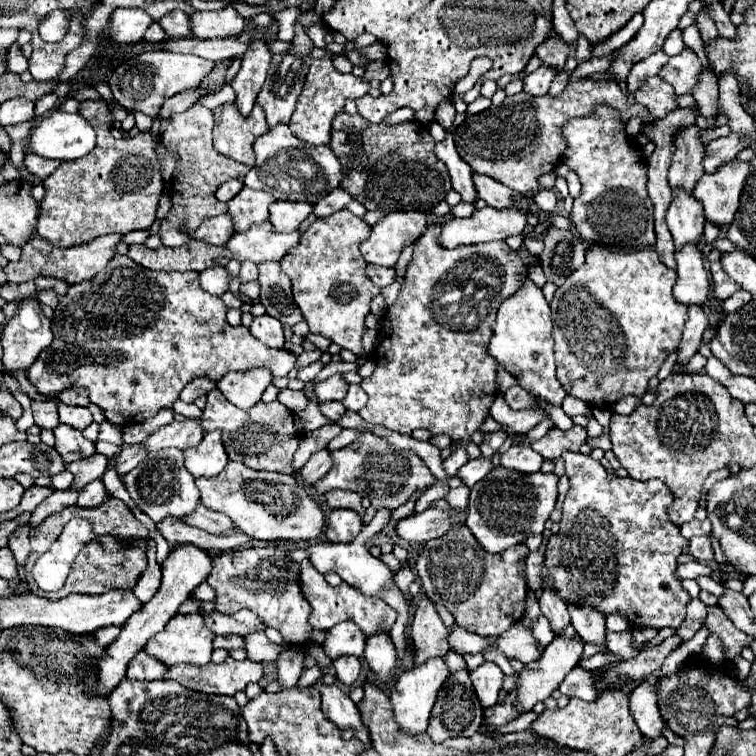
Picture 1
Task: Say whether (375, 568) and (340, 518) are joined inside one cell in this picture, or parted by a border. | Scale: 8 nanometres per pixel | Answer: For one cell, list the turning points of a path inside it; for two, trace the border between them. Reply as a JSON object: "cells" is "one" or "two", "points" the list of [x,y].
{"cells":"two","points":[[324,540],[332,544],[350,543],[361,532],[363,525]]}

